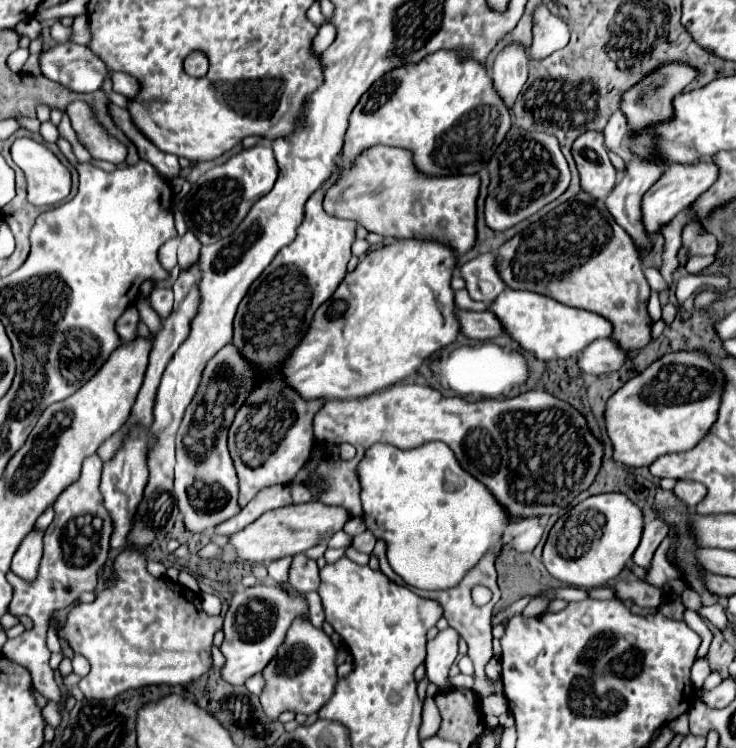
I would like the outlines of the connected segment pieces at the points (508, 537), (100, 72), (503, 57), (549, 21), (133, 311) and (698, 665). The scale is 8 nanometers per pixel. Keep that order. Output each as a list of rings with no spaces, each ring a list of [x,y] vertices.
[[[427,442],[413,450],[399,450],[389,444],[375,444],[367,450],[359,464],[363,520],[369,532],[377,540],[387,544],[387,560],[391,568],[409,584],[421,590],[447,590],[455,588],[459,580],[471,570],[489,550],[501,554],[501,550],[531,552],[541,536],[543,526],[537,516],[513,518],[501,504],[487,492],[485,484],[479,484],[475,476],[461,468],[451,448],[443,442]]]
[[[57,44],[41,54],[41,72],[63,84],[73,92],[97,92],[101,90],[105,78],[109,78],[109,68],[95,56],[87,46],[81,44]]]
[[[521,42],[507,44],[495,58],[491,78],[495,88],[503,100],[513,106],[517,94],[521,92],[523,84],[527,82],[527,48]]]
[[[543,4],[535,10],[533,16],[533,44],[529,48],[531,60],[545,60],[555,50],[561,50],[569,42],[567,24],[553,16]]]
[[[129,306],[125,314],[117,320],[117,334],[123,338],[123,342],[131,342],[137,338],[137,324],[139,324],[139,312],[135,306]]]
[[[708,660],[705,662],[696,662],[691,668],[691,682],[695,688],[699,688],[704,684],[705,679],[710,674],[710,667]]]

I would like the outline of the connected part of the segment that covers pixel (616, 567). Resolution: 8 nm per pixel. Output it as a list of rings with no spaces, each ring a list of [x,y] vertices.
[[[597,494],[555,522],[543,548],[543,564],[553,578],[567,586],[583,590],[599,588],[619,576],[639,546],[641,532],[643,512],[625,494]]]

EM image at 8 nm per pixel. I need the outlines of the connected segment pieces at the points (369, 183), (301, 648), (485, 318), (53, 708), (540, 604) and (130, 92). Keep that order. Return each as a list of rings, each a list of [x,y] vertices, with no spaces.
[[[371,146],[349,168],[337,168],[337,180],[325,194],[325,212],[335,218],[355,220],[367,232],[383,238],[441,240],[461,256],[473,250],[477,240],[477,192],[479,174],[425,176],[405,148]]]
[[[299,618],[287,630],[275,660],[271,660],[261,674],[265,678],[261,706],[269,718],[279,718],[281,712],[315,714],[333,694],[337,682],[337,648],[321,628],[311,624],[309,618]]]
[[[459,312],[461,332],[475,340],[493,340],[503,336],[503,324],[493,312]]]
[[[47,700],[45,708],[43,708],[43,716],[45,716],[45,720],[47,720],[53,728],[57,728],[57,726],[59,726],[59,722],[61,722],[59,708],[57,708],[57,704],[55,704],[53,700]]]
[[[535,598],[525,610],[523,610],[523,616],[525,618],[531,618],[531,616],[539,616],[543,610],[547,608],[547,600],[541,600],[541,598]]]
[[[115,72],[113,74],[113,90],[127,96],[127,98],[133,98],[139,92],[139,82],[133,76],[127,76],[123,72]]]

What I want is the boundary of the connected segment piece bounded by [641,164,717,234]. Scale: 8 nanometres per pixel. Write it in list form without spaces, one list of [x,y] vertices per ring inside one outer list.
[[[671,164],[671,168],[665,170],[665,174],[653,184],[651,190],[643,196],[643,226],[649,234],[655,234],[661,226],[665,226],[669,220],[673,220],[683,208],[687,208],[703,190],[707,190],[717,178],[717,166],[715,164]]]

